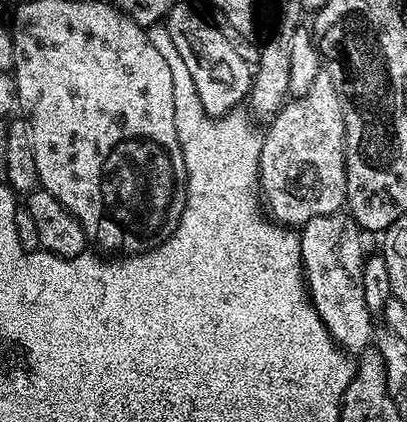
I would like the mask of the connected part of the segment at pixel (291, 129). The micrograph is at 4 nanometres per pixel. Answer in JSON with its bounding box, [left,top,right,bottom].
[259,70,346,228]

